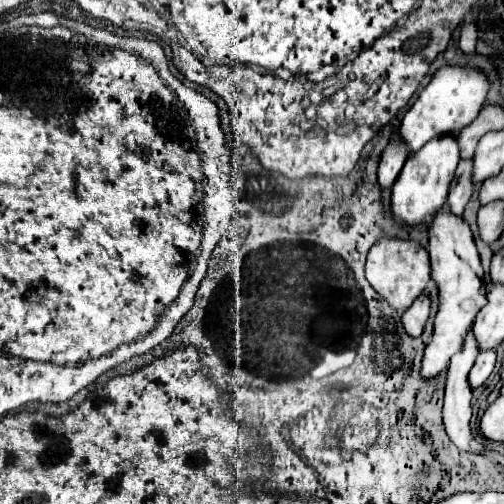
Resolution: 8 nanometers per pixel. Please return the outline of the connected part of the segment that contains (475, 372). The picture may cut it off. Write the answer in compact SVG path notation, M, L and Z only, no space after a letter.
M479 352L471 372L469 372L469 386L471 390L479 388L485 384L485 380L491 376L495 368L495 352Z

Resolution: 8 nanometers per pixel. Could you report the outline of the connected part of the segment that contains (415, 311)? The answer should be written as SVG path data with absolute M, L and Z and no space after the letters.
M425 292L425 294L421 294L421 296L411 304L411 308L403 314L401 322L403 322L403 328L407 330L409 336L413 336L413 338L421 336L423 326L425 326L427 318L429 318L429 306L431 306L431 302L429 302L429 296L427 296L427 292Z

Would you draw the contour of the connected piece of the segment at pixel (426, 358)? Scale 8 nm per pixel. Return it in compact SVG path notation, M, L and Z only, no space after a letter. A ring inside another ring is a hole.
M441 210L441 216L437 216L429 230L429 258L431 278L439 290L439 310L433 322L431 342L427 344L421 362L423 380L435 380L437 376L447 374L451 356L463 350L463 342L473 326L473 320L487 302L481 260L473 242L473 234L463 220L457 220L457 216L449 216L445 210Z

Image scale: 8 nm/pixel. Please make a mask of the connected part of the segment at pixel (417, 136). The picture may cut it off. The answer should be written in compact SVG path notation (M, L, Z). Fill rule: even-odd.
M445 66L445 68L437 70L433 80L429 82L429 86L419 94L415 104L405 114L405 118L399 126L399 132L397 132L397 142L409 150L409 156L413 156L431 138L439 138L439 136L447 136L447 134L457 136L457 132L461 132L461 128L465 128L467 124L471 124L477 118L477 114L485 102L487 90L489 90L487 78L473 68Z

